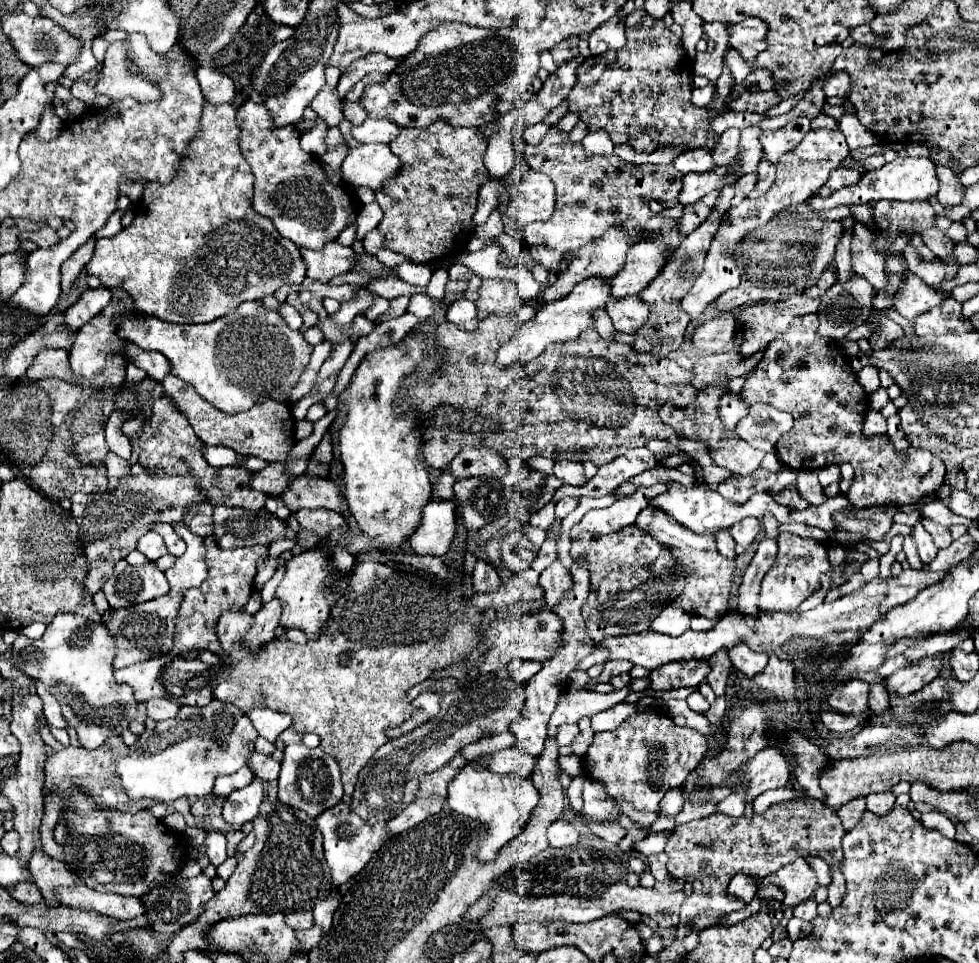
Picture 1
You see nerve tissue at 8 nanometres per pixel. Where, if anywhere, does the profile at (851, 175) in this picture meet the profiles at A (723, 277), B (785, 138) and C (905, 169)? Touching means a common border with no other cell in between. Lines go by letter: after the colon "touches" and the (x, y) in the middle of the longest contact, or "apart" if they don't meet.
A: touches (827, 179)
B: apart
C: touches (838, 188)

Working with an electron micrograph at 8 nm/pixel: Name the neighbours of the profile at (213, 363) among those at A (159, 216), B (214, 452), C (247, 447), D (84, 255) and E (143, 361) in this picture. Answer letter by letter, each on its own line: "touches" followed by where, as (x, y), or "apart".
A: touches (197, 323)
B: apart
C: touches (223, 410)
D: apart
E: touches (154, 351)

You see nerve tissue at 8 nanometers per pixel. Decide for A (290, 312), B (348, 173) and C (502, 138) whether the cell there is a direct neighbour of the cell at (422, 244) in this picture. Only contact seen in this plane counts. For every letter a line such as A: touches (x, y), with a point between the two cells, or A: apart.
A: apart
B: touches (399, 170)
C: touches (484, 163)

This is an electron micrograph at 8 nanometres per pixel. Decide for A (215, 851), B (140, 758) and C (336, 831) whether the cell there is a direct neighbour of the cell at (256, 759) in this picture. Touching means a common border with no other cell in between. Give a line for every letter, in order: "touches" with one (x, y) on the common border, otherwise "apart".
A: apart
B: touches (248, 756)
C: apart

